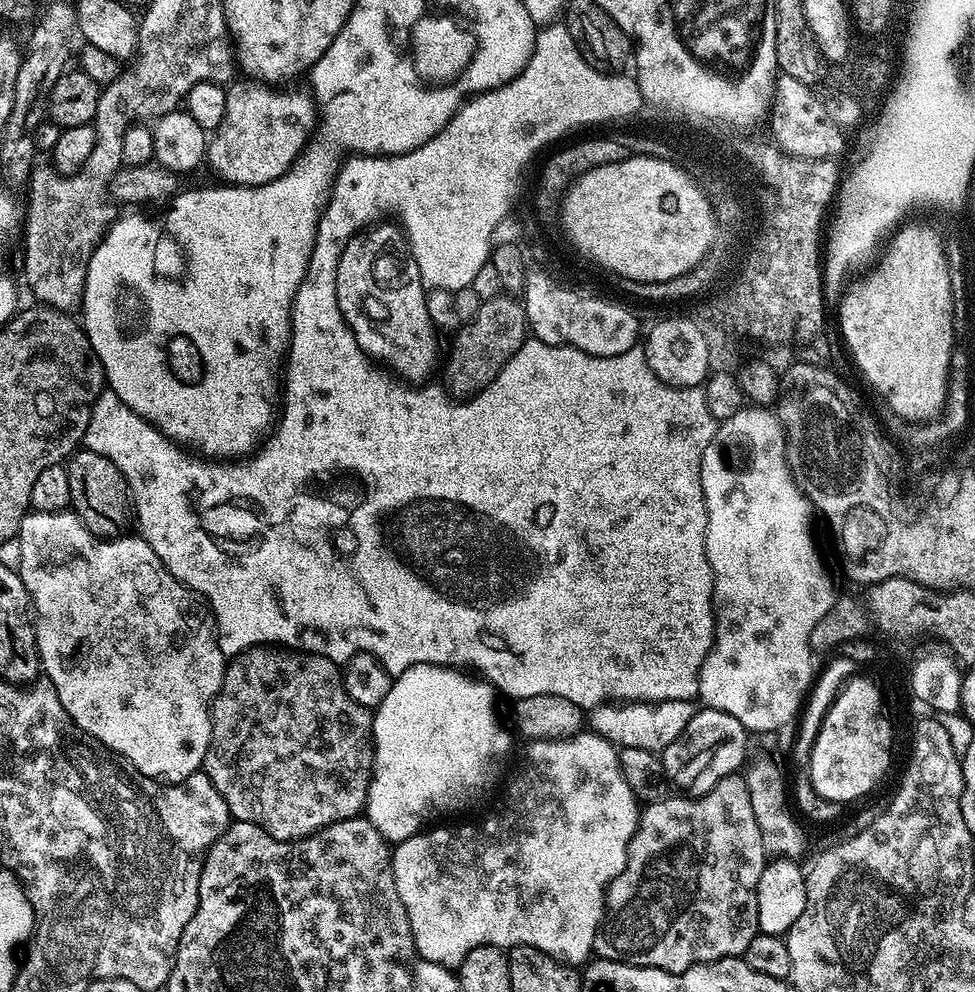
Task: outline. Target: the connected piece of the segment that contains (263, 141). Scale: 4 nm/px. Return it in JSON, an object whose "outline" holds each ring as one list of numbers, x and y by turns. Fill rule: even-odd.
{"outline":[[240,78,235,82,229,83,226,88,226,112,222,114,222,122,217,126,215,132,211,133,208,142,208,155,206,157,207,167,212,167,218,175,221,176,223,183,228,186,239,186,241,188,263,188,266,182,274,182,278,178,282,178,282,174,292,171,292,165,305,151,306,145,309,143,310,137,313,135,314,127,318,122,318,113,316,105,309,93,304,92,280,92,284,90,275,90,273,87,257,82,251,78]]}

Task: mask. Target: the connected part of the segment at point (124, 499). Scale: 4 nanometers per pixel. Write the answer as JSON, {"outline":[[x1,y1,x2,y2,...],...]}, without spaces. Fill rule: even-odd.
{"outline":[[85,447,72,453,66,467,70,474,71,511,98,537,115,540,125,535,133,527,134,509,122,470,110,458]]}

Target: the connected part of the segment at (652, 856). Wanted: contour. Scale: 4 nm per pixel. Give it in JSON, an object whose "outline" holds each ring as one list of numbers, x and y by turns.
{"outline":[[733,774,722,778,705,796,689,798,684,794,675,795,665,795,661,799,643,805,640,821,636,824,634,834,628,843,626,866,622,874,618,874,609,882,604,893,604,919,600,921,600,929,596,932,592,943,593,953,601,960,633,964,639,968,685,972,687,968,692,968,695,964,709,964,727,956,743,957,746,946,750,946,750,942,754,942,754,938,761,933,756,887,764,873,766,853,762,842,762,830,758,830,758,822,754,822,754,806,750,806,750,790,746,786,743,775]]}

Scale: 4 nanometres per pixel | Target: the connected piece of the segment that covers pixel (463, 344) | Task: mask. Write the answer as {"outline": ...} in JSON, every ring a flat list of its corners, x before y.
{"outline":[[501,294,483,301,479,307,477,312,475,310,469,315,465,324,455,329,450,340,452,357,442,364,442,387,456,402,471,400,483,388,490,386,490,382,498,378,502,366,506,366,506,362,524,345,526,339,528,319,524,317,524,306,519,299]]}

